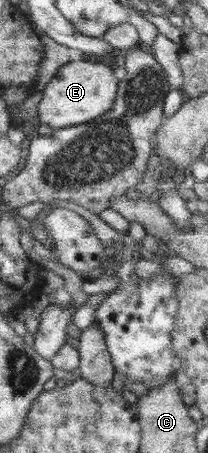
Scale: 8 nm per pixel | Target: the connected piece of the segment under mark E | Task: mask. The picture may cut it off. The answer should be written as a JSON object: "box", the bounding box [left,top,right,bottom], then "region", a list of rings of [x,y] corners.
{"box":[40,60,122,130],"region":[[[86,60],[69,62],[43,91],[45,99],[40,105],[41,122],[56,130],[93,122],[113,109],[121,84],[122,80],[115,75],[115,69],[111,65]]]}

